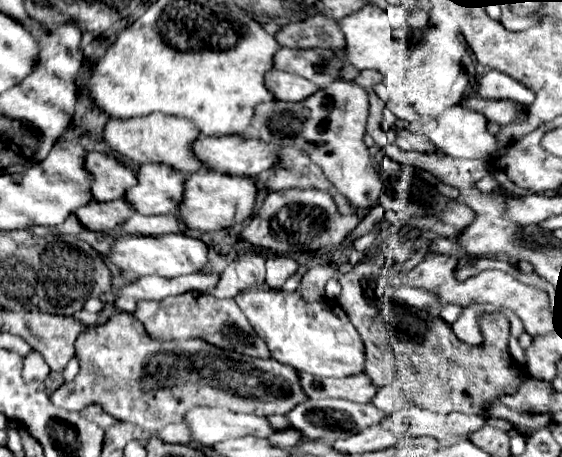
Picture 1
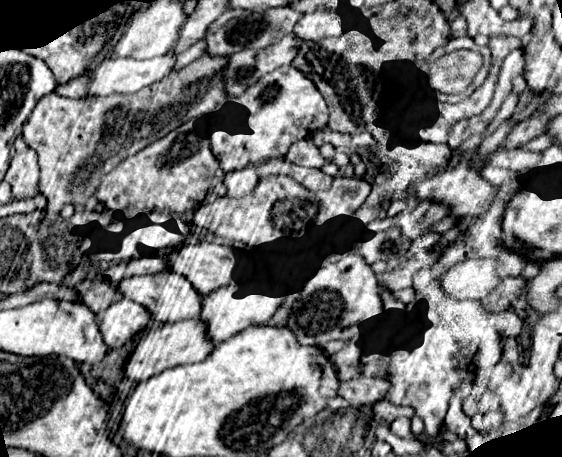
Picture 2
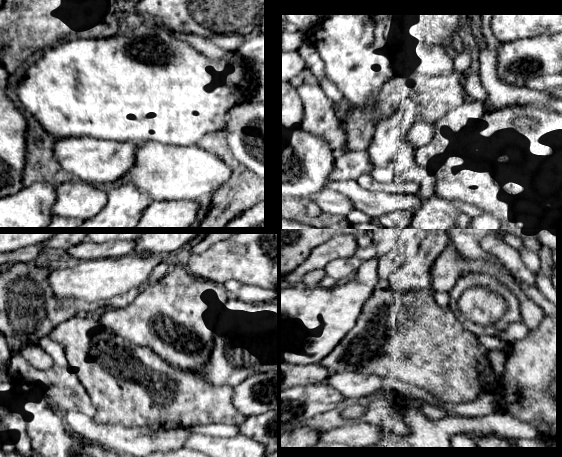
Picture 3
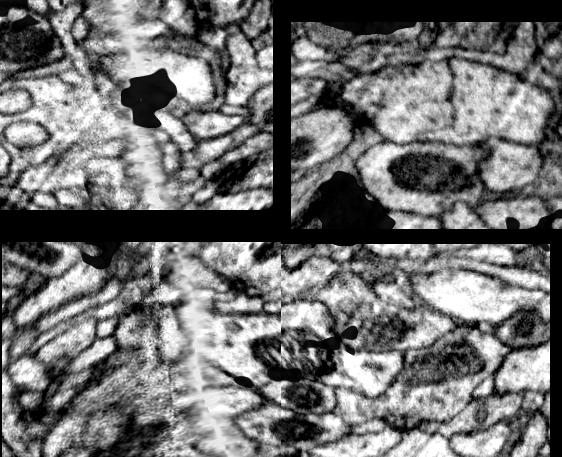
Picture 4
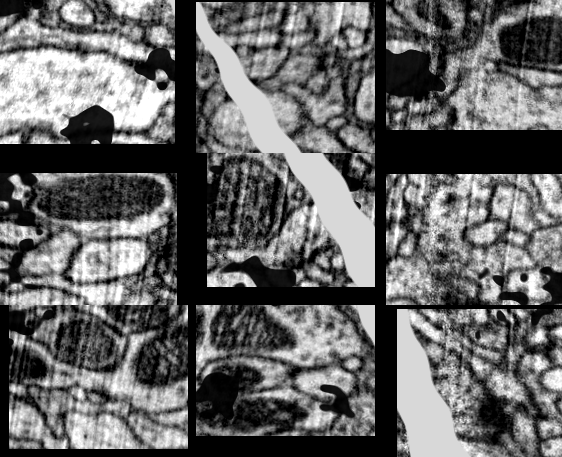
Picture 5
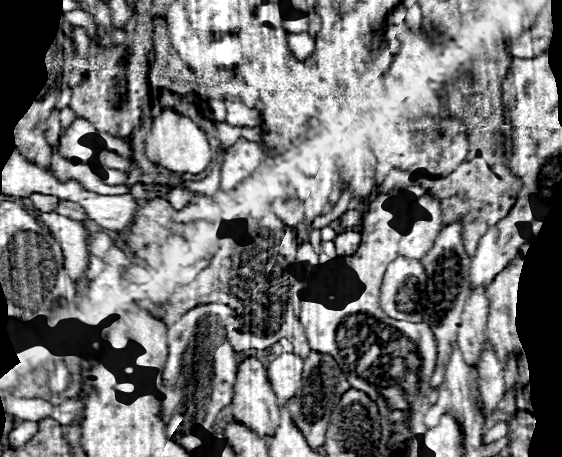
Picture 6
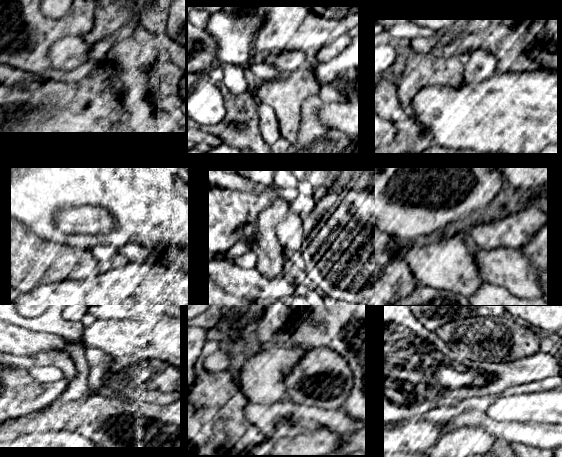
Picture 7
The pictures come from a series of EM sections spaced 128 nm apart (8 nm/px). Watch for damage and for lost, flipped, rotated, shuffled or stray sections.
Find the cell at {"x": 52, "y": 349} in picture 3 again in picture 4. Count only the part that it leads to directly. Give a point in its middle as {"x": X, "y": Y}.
{"x": 486, "y": 388}

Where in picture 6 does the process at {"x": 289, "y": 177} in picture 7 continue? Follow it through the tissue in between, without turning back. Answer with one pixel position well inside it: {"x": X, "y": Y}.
{"x": 180, "y": 197}

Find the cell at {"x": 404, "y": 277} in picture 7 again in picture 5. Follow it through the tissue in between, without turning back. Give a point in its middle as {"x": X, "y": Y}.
{"x": 106, "y": 295}

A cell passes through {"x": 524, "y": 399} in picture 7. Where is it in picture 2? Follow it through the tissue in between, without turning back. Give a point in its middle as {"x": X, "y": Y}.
{"x": 150, "y": 35}

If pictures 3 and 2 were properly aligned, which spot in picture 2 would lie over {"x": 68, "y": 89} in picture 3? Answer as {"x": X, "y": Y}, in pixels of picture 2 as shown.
{"x": 147, "y": 426}

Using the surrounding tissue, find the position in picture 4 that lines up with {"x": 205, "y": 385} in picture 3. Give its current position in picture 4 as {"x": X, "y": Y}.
{"x": 350, "y": 385}

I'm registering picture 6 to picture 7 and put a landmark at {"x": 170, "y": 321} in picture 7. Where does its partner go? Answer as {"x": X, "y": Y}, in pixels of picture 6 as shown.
{"x": 376, "y": 149}

